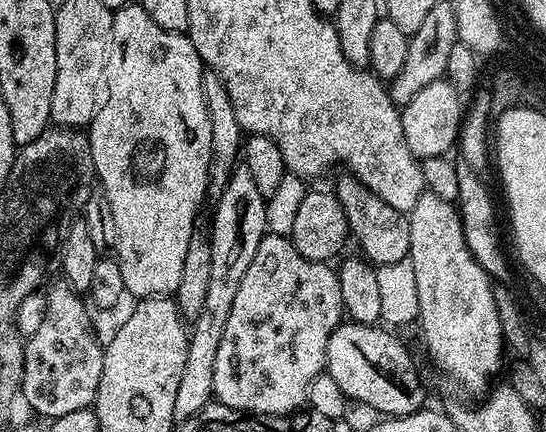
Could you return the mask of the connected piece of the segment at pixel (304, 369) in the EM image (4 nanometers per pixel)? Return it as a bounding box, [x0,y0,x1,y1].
[212,234,344,416]

